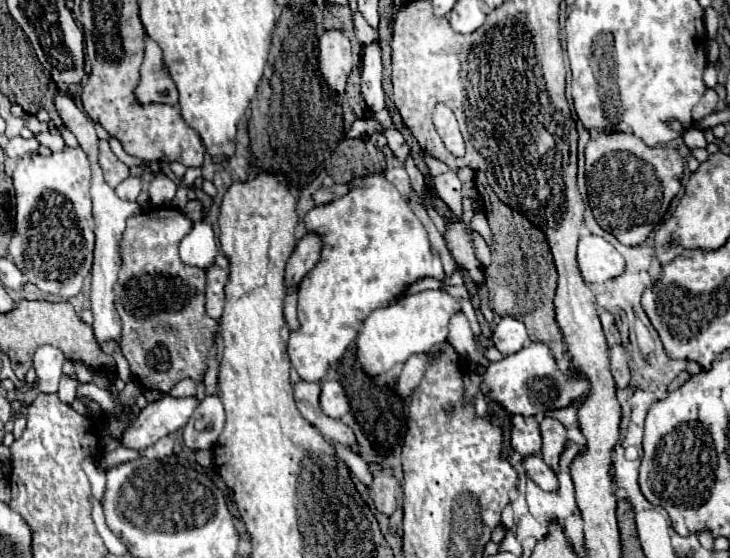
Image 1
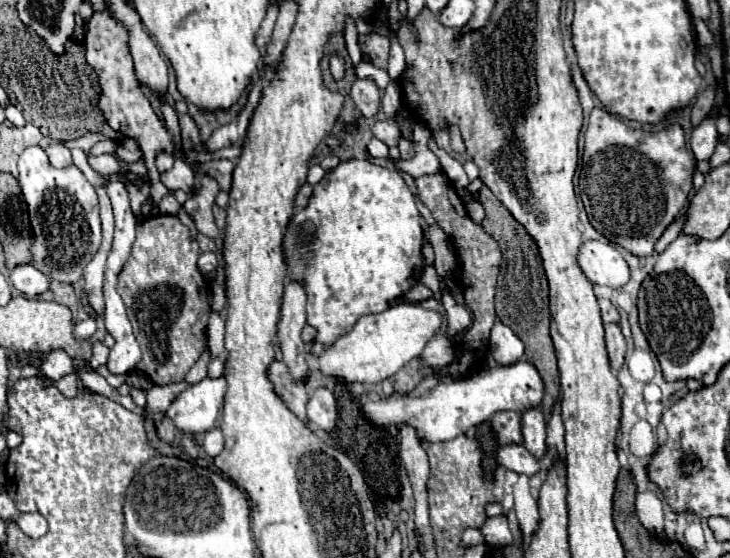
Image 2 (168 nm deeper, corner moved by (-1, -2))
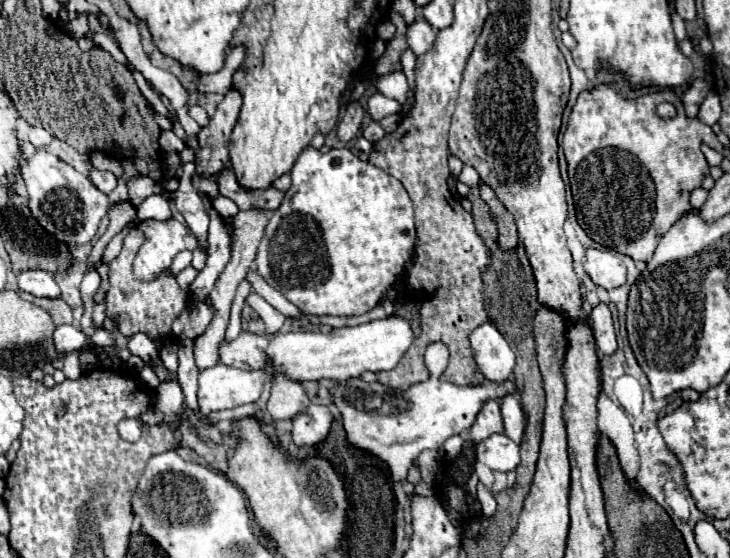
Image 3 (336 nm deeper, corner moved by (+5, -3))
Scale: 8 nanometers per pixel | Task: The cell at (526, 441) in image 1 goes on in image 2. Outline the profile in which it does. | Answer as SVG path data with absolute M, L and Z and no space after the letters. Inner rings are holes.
M500 411L490 419L490 427L492 427L492 431L496 435L496 441L500 445L522 443L520 413L516 413L516 411Z

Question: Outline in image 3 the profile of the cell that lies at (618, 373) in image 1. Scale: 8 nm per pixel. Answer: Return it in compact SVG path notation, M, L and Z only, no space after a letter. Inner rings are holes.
M598 304L596 308L592 308L590 320L592 320L592 332L594 332L594 340L596 340L596 346L598 346L600 354L602 356L612 356L616 352L618 344L616 344L614 322L612 322L612 314L610 314L608 306Z

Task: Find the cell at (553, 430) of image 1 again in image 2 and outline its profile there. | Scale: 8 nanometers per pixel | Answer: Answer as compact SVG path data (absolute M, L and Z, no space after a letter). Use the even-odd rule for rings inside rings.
M538 407L522 413L522 445L534 457L542 457L546 453L546 421Z

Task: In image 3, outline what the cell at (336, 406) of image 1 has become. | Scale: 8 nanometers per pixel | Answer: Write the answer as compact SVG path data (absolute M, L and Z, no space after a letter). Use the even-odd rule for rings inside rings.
M310 404L304 412L294 418L292 440L296 446L312 446L328 436L332 424L332 414L322 404Z

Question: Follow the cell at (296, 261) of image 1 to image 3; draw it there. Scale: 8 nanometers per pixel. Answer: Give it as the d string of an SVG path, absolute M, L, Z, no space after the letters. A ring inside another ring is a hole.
M284 372L274 376L272 394L268 400L266 416L272 420L288 420L308 408L310 400L302 382L288 378Z

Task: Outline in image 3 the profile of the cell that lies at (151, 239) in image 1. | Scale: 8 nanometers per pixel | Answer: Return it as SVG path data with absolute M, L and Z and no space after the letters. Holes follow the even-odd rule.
M140 228L132 230L122 246L122 252L110 262L110 290L106 294L106 314L114 314L120 320L120 332L124 336L132 336L138 332L144 332L152 340L170 338L172 336L172 324L174 320L188 308L190 304L190 292L180 288L176 282L176 276L170 272L170 268L162 270L158 278L152 280L138 280L134 276L134 258L136 250L146 242L146 236Z

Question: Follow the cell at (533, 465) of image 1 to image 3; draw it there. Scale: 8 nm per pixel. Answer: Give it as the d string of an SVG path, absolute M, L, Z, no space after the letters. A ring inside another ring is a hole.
M496 434L488 440L482 440L476 446L476 458L498 472L512 472L520 464L518 446L512 444L512 440L508 440L508 436L504 434Z

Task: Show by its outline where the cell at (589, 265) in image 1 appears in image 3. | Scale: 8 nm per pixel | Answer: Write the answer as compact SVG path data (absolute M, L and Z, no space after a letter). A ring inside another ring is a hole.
M586 250L584 262L586 274L592 278L594 284L602 286L604 290L614 290L626 282L626 268L620 258L606 250Z

